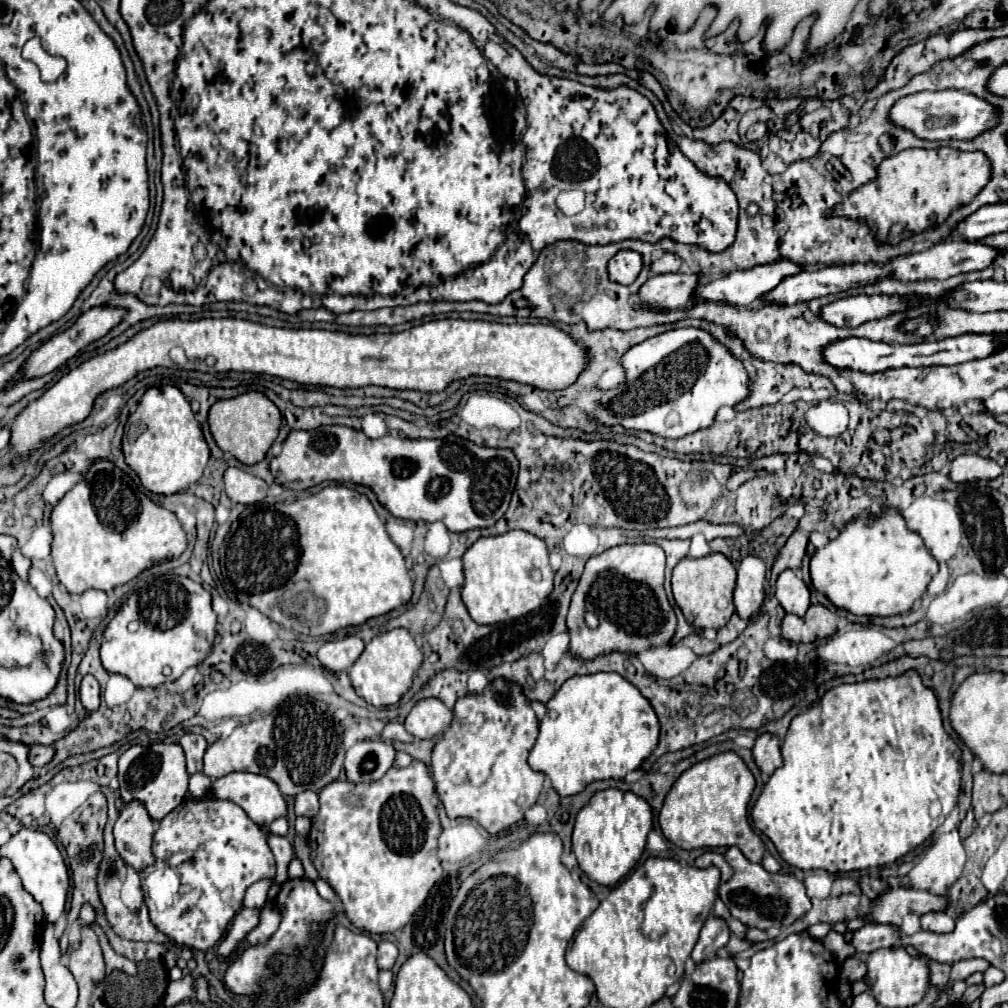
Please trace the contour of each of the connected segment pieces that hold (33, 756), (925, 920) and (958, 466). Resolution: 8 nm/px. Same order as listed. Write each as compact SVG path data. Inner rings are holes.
M32 745L30 747L30 763L34 767L44 767L44 765L48 765L52 761L54 753L56 753L56 749L52 745L50 747L46 747L46 745Z
M942 911L926 913L920 917L920 921L922 921L922 929L932 933L950 933L954 929L954 919Z
M960 455L952 461L948 477L954 483L966 483L966 481L978 481L978 479L996 479L1002 475L1002 467L986 457L980 455Z

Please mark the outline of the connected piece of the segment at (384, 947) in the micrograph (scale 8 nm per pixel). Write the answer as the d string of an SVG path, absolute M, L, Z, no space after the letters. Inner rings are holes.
M382 941L378 945L378 969L392 969L396 957L398 957L398 949L394 943Z

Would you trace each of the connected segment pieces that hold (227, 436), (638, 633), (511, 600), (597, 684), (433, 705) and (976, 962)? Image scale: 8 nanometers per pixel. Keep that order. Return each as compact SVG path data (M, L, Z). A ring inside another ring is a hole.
M256 391L238 395L232 399L216 401L210 407L210 415L208 415L210 433L216 441L216 445L222 451L236 457L244 465L254 465L264 459L266 451L270 449L270 445L278 437L280 423L282 423L282 415L280 415L278 407L266 395L256 393Z
M654 543L618 545L590 557L566 617L570 653L580 659L596 659L612 651L636 655L644 649L668 645L676 631L676 615L664 593L664 563L664 551ZM586 611L598 615L600 625L596 629L586 627Z
M508 531L498 537L480 537L462 557L466 583L462 601L480 625L494 625L528 615L552 593L554 573L548 563L546 543L526 531Z
M594 673L594 675L572 677L546 703L546 709L548 711L540 723L540 733L528 757L528 765L534 771L548 775L552 781L552 787L560 797L576 795L584 791L584 787L592 781L624 779L630 771L638 769L642 761L658 745L660 723L652 705L648 703L648 699L642 697L642 693L632 683L628 683L618 673Z
M422 699L414 705L410 715L406 717L406 731L416 739L432 739L448 729L452 723L452 711L440 699Z
M964 959L964 961L958 961L952 965L952 975L950 975L950 981L964 981L968 979L972 973L976 971L986 971L990 965L988 961L984 959Z

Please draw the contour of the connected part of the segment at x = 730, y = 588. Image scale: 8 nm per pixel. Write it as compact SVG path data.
M712 553L702 559L686 557L682 559L672 573L672 593L676 605L682 609L686 621L696 629L720 629L728 623L728 617L734 613L732 593L736 587L736 569L720 553Z

